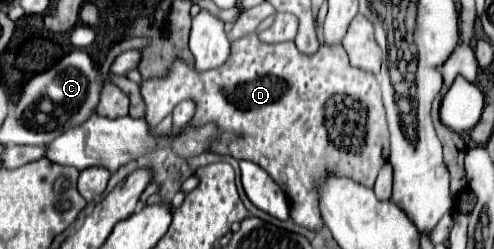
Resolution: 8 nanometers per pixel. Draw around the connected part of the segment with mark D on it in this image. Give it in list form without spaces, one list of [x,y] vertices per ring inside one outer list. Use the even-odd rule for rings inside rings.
[[[247,34],[231,42],[231,52],[223,66],[199,72],[185,60],[175,58],[165,76],[145,78],[139,88],[145,102],[145,122],[149,128],[155,128],[165,116],[169,116],[179,102],[193,100],[195,116],[189,120],[189,126],[197,128],[211,122],[221,132],[217,142],[211,144],[211,152],[259,164],[287,194],[291,218],[307,230],[319,232],[323,228],[323,218],[319,212],[319,182],[325,176],[347,176],[359,184],[375,184],[381,166],[389,158],[389,132],[379,82],[371,72],[353,68],[341,44],[321,44],[315,54],[307,56],[301,54],[293,42],[261,44],[257,34]],[[359,100],[367,100],[367,108],[363,108]],[[349,146],[361,148],[351,150]]]

